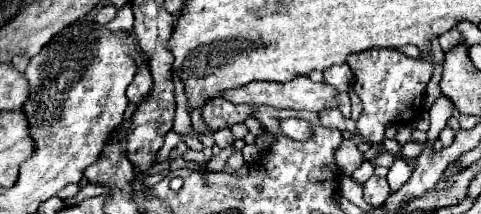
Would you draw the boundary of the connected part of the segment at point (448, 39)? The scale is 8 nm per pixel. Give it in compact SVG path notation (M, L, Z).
M456 30L444 32L442 36L438 36L438 40L440 40L440 48L442 48L442 50L448 50L448 48L452 48L452 46L456 46L456 44L464 44L462 36L460 36Z

